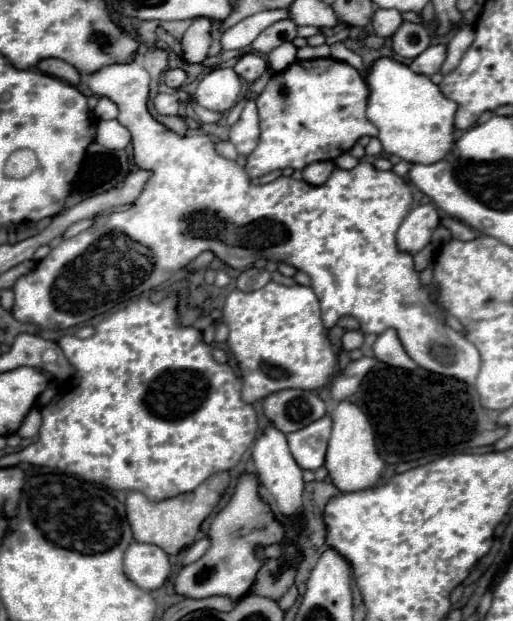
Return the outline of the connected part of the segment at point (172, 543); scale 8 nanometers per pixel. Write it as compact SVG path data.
M217 472L217 474L209 476L195 492L175 496L175 498L167 498L161 502L151 502L141 492L129 492L127 500L125 500L125 508L127 508L127 520L131 524L135 540L155 544L171 556L179 554L183 548L187 548L189 544L195 542L195 536L199 532L201 522L213 512L213 508L217 506L227 484L229 484L229 474Z

